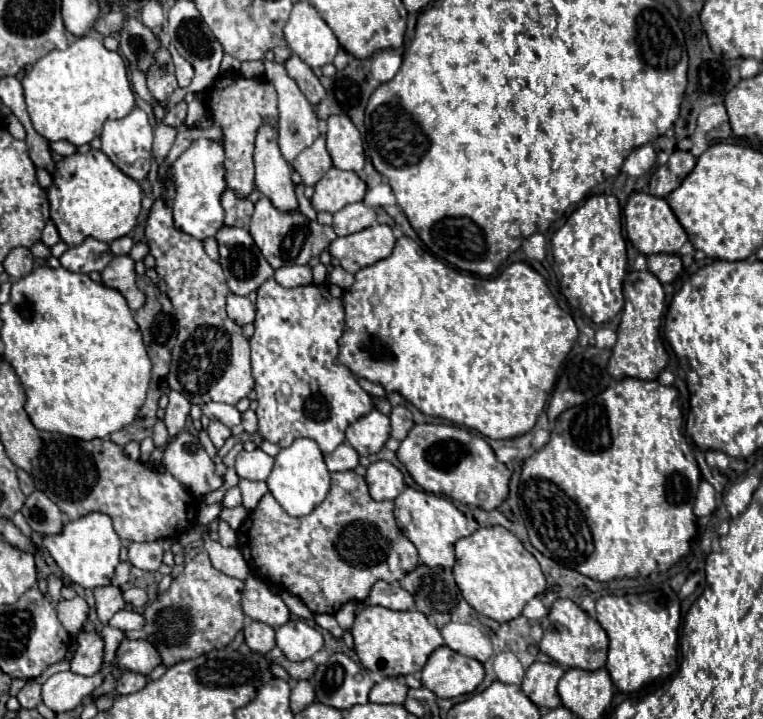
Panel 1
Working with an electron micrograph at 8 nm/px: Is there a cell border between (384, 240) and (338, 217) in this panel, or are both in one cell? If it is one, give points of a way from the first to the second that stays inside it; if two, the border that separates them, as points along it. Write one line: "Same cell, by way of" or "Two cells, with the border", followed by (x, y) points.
Two cells, with the border (338, 237), (348, 236), (349, 234), (360, 232), (361, 230), (365, 230), (365, 228), (368, 228), (369, 226), (376, 224), (378, 221)

